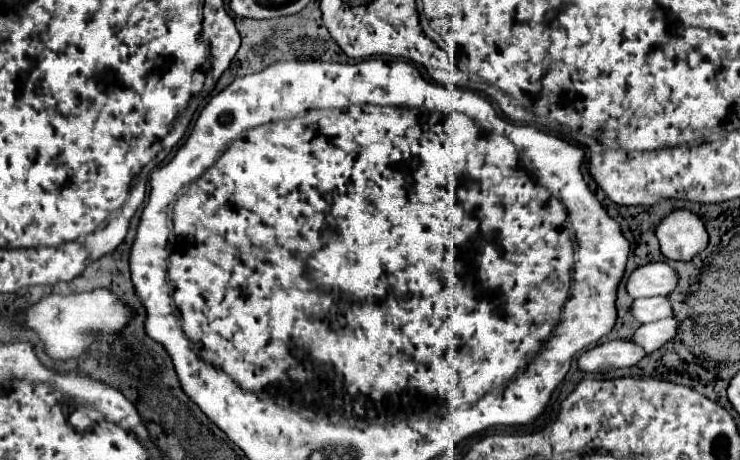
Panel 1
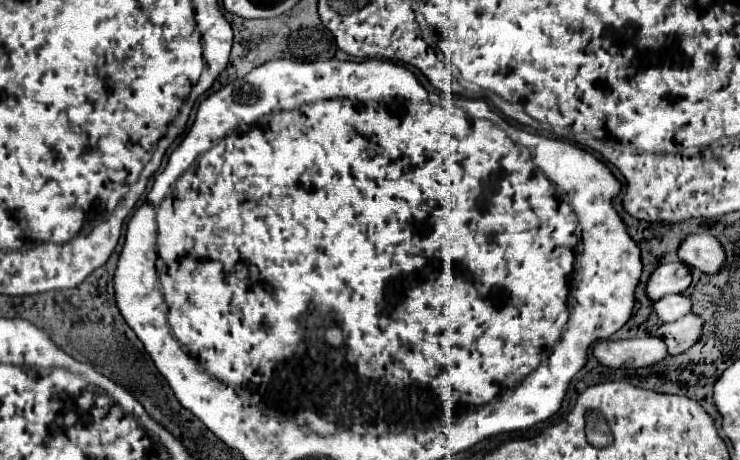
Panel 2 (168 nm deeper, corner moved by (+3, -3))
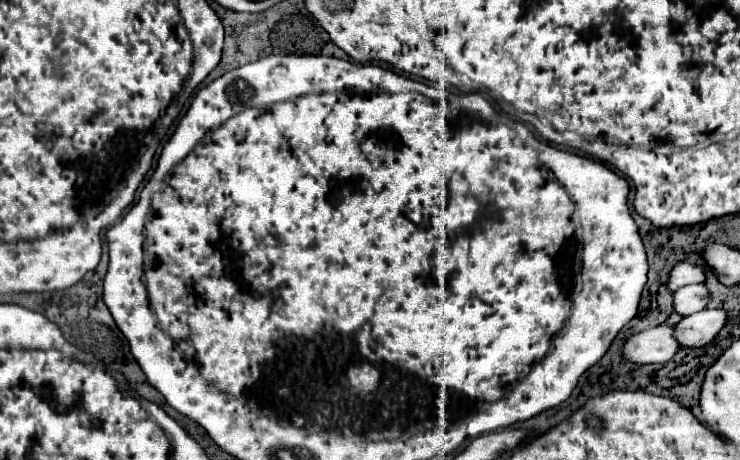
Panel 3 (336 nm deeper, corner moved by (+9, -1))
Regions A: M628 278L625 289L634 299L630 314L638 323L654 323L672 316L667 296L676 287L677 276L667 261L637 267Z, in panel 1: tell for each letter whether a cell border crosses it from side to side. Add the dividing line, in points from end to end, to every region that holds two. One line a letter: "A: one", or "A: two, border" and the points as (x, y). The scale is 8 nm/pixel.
A: two, border (666, 296), (639, 297), (634, 300)

